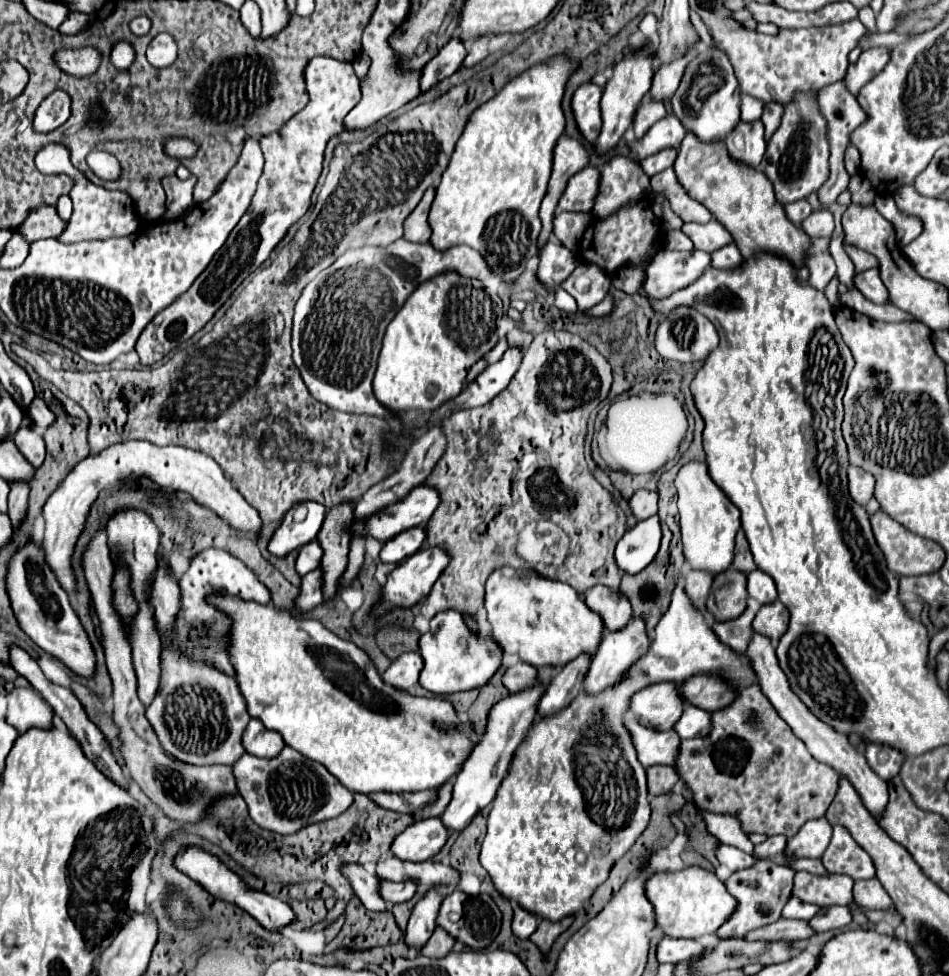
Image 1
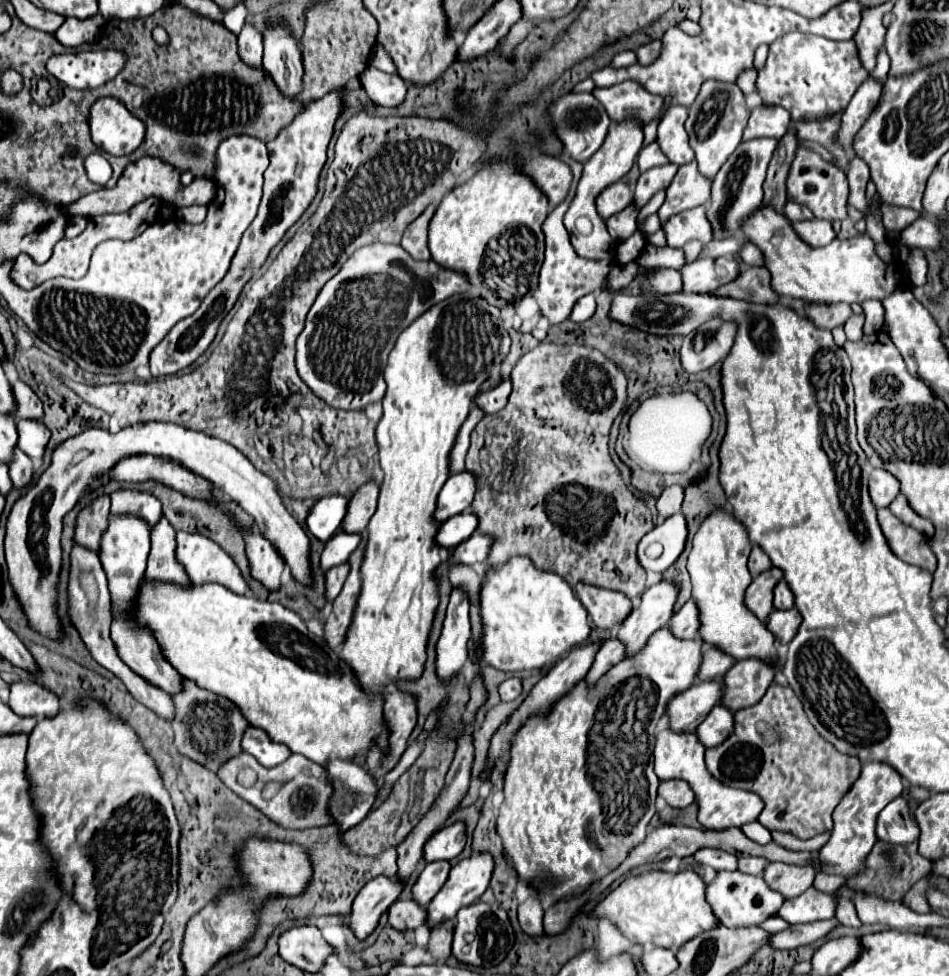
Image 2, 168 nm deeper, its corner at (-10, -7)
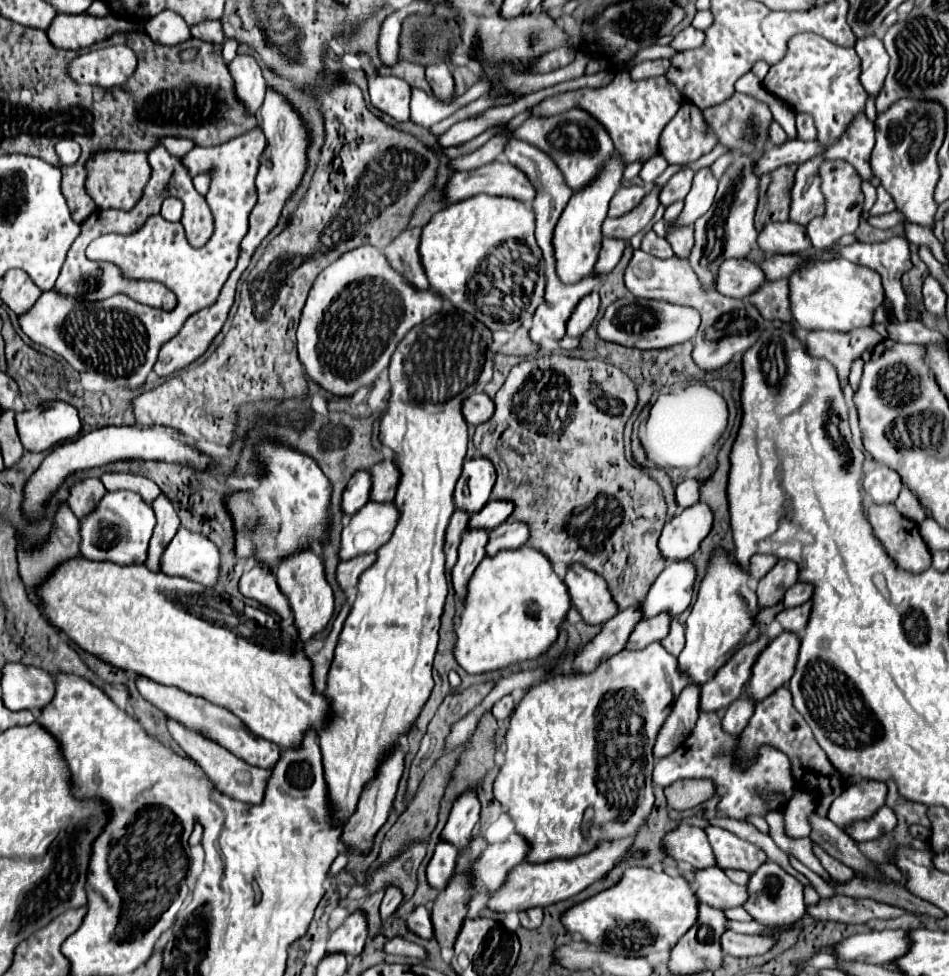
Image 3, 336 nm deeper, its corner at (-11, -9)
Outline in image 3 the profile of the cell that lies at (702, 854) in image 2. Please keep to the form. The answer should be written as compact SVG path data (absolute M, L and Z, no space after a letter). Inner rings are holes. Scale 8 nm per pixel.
M678 825L664 841L668 855L676 861L686 861L696 869L706 869L716 865L716 857L706 839L704 829L692 825Z

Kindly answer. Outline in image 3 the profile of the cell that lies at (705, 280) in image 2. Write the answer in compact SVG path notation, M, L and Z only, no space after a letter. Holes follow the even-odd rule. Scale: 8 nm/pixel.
M726 259L714 281L712 287L714 291L726 295L726 297L736 297L744 299L750 295L750 291L758 289L766 277L762 275L762 269L756 263L750 263L748 259Z

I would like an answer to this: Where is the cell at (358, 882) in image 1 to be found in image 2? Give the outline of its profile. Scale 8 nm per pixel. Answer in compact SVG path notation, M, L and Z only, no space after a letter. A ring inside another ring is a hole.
M413 899L395 901L389 909L389 925L397 931L417 929L425 925L425 921L427 921L427 911L421 905L417 905Z

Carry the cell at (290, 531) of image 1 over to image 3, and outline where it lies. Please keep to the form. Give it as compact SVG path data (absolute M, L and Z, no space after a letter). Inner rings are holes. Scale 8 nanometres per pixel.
M358 471L342 493L342 503L340 509L344 515L354 515L368 503L368 491L370 491L370 475L368 471Z

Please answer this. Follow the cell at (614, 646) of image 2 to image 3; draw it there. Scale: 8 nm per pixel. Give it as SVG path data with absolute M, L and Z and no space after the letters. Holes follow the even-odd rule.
M658 615L658 619L650 619L650 623L638 623L628 637L626 649L634 651L634 649L642 649L654 641L660 641L662 637L666 637L670 621L672 621L670 615Z

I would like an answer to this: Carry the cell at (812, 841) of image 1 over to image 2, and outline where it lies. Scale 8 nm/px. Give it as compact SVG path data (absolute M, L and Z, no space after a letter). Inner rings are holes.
M769 863L763 871L763 877L769 889L777 889L777 893L781 893L785 899L793 899L811 887L815 873L817 871L813 867Z

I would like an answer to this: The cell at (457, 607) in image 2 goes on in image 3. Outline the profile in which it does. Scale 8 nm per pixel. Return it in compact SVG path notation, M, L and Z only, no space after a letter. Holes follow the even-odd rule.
M464 531L460 549L458 549L458 563L452 569L452 585L456 591L456 599L466 599L466 587L468 581L478 567L478 563L484 559L486 551L486 539L488 531Z

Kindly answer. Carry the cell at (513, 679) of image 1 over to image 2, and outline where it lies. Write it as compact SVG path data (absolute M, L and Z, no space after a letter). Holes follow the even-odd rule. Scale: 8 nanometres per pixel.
M511 677L499 685L499 695L501 695L501 701L505 703L519 697L519 693L521 693L521 679L517 677Z

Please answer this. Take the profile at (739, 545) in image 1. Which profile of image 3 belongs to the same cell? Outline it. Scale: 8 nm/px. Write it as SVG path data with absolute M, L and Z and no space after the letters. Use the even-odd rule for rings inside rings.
M754 555L750 559L750 575L754 579L762 579L774 565L776 565L776 557L774 555Z

